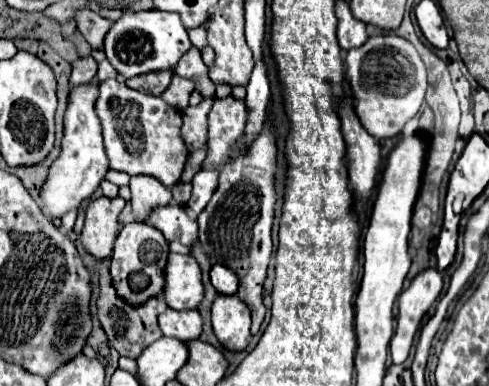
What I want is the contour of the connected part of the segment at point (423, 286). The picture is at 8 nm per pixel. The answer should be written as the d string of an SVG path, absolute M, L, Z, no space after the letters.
M426 269L418 277L414 277L410 287L398 297L398 325L390 341L390 355L396 365L408 359L414 335L418 333L422 319L438 299L440 291L442 275L436 269Z

